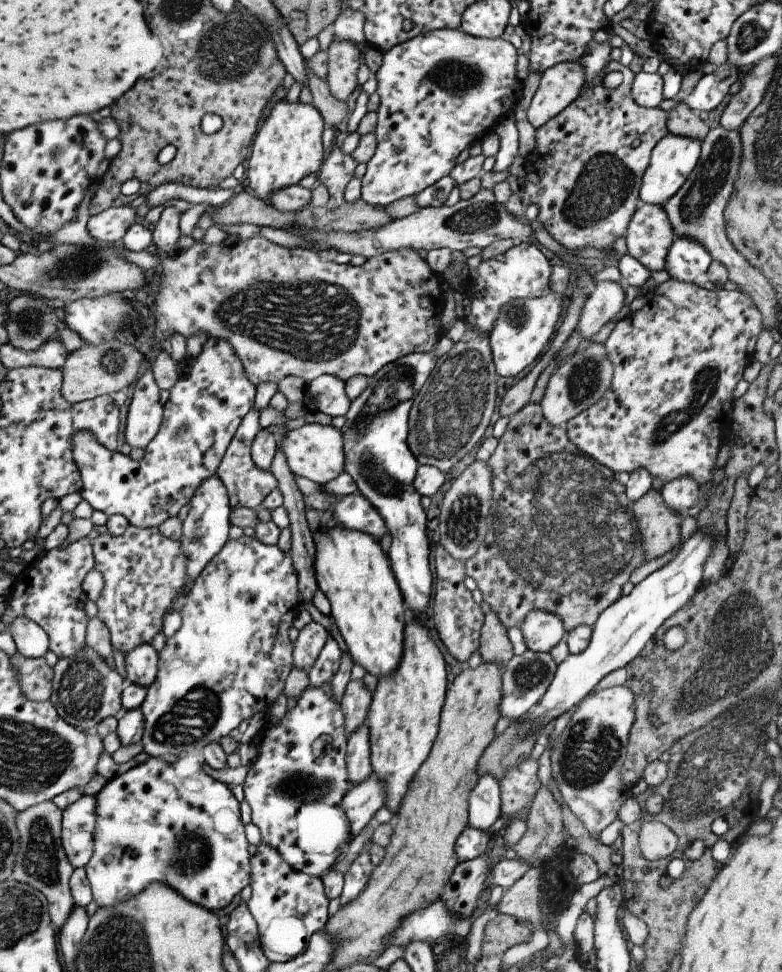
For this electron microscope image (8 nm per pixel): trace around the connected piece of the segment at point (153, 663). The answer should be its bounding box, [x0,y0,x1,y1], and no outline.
[124,644,157,688]

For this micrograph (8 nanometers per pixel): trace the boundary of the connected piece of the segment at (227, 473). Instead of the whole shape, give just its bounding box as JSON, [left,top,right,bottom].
[215,406,278,510]

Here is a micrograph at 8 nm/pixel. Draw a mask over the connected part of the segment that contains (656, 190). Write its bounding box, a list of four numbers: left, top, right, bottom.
[638,132,701,205]

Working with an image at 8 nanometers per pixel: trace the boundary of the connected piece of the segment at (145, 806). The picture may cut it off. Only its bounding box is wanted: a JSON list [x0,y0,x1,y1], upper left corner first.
[83,757,249,912]

